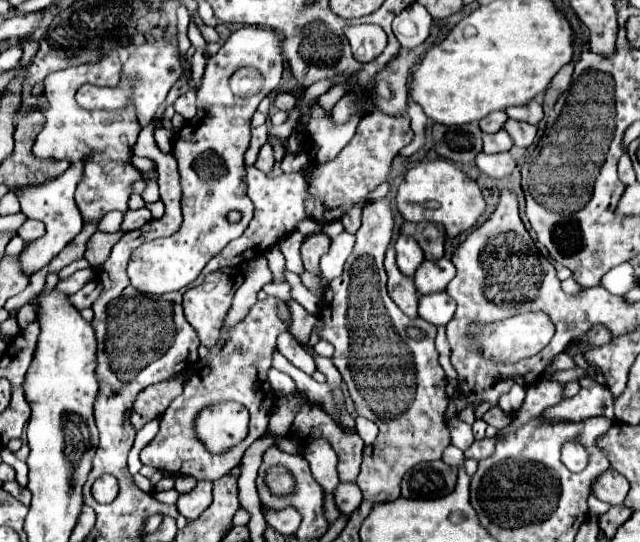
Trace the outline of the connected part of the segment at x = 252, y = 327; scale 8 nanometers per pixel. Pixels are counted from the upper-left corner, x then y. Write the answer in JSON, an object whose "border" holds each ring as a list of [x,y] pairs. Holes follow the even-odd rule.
{"border":[[[267,297],[265,301],[255,303],[249,315],[237,327],[231,329],[229,343],[223,347],[223,351],[219,351],[209,361],[211,367],[207,365],[203,373],[195,373],[193,377],[189,377],[189,381],[185,383],[183,395],[179,395],[167,407],[167,411],[160,419],[157,437],[141,451],[143,465],[155,467],[159,471],[167,471],[169,475],[181,473],[181,475],[193,475],[195,479],[209,479],[209,481],[221,479],[235,465],[239,465],[249,445],[265,433],[271,411],[273,411],[275,397],[267,381],[267,369],[271,367],[271,353],[275,351],[275,341],[281,331],[287,331],[287,329],[277,319],[275,299]],[[217,401],[239,401],[249,409],[249,415],[251,415],[247,439],[225,455],[209,455],[205,447],[193,437],[193,415]]]}

